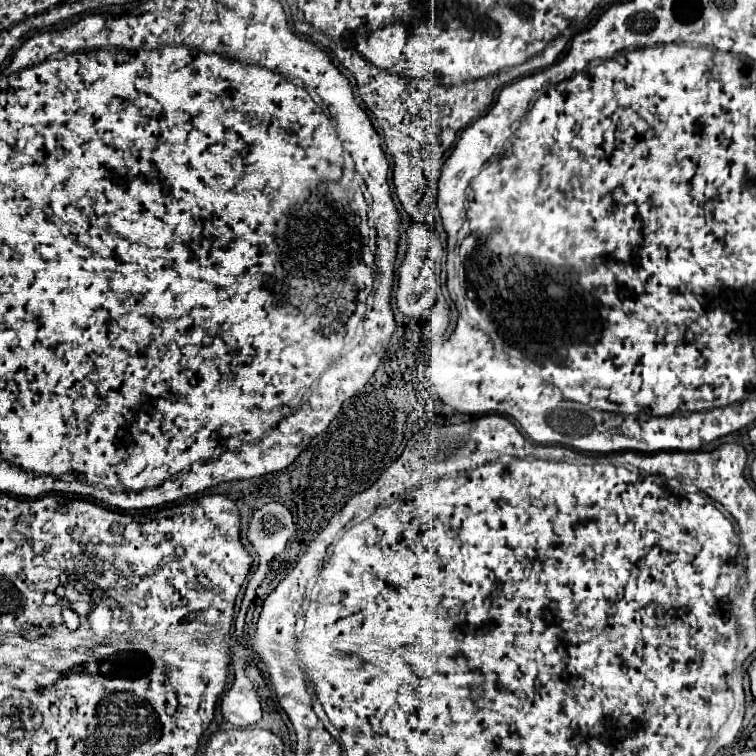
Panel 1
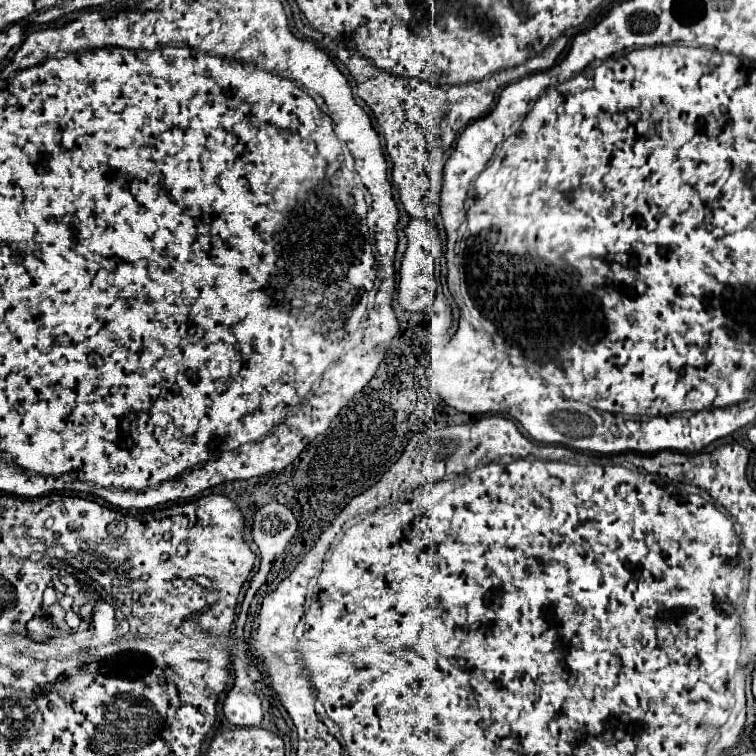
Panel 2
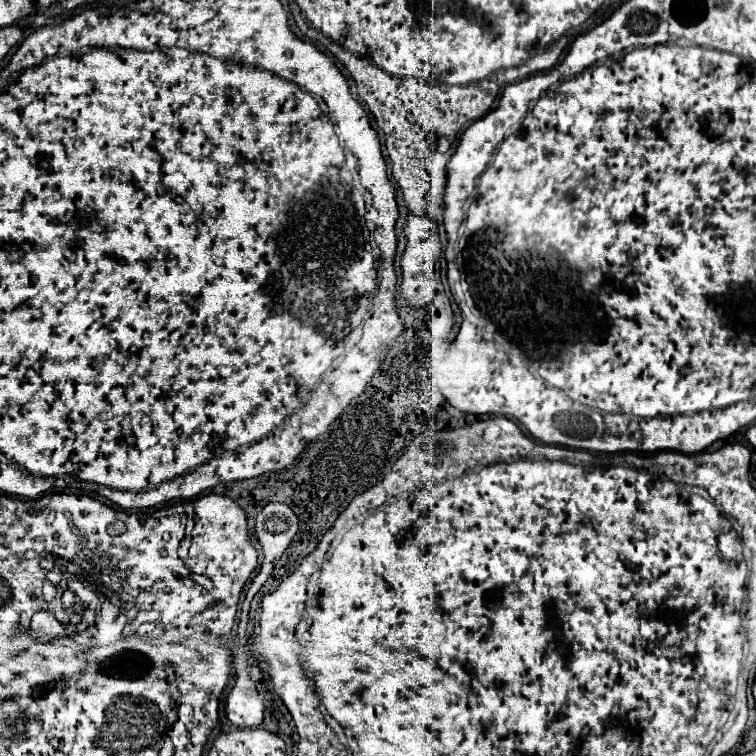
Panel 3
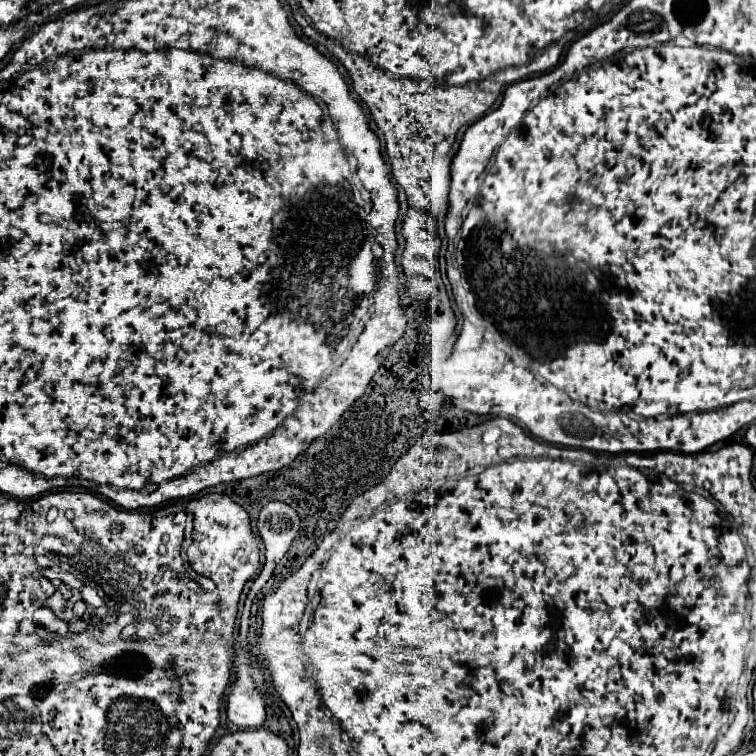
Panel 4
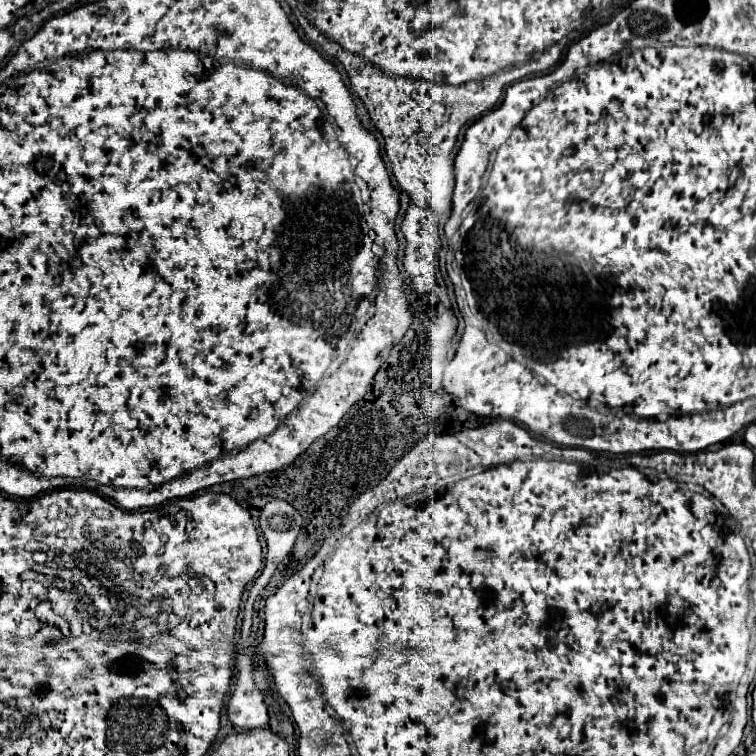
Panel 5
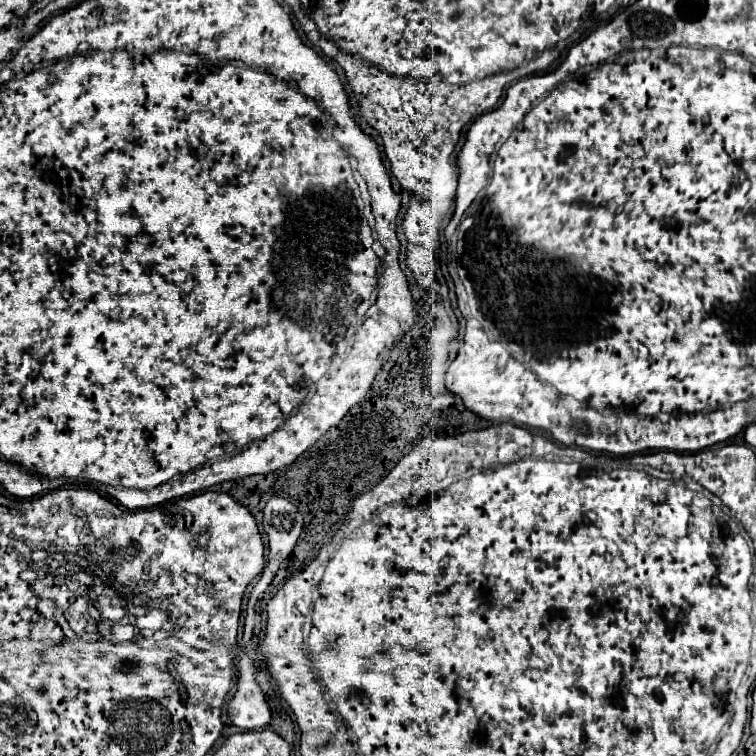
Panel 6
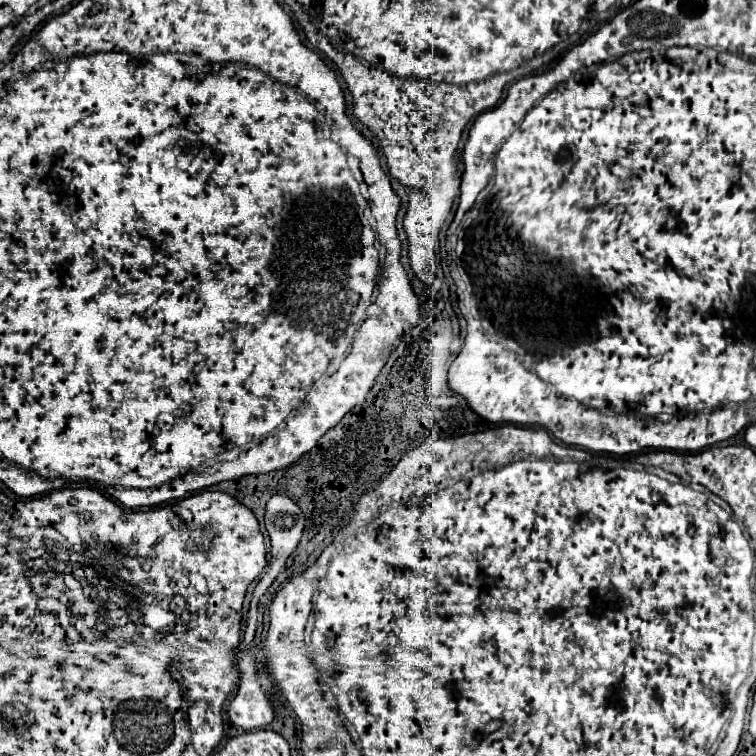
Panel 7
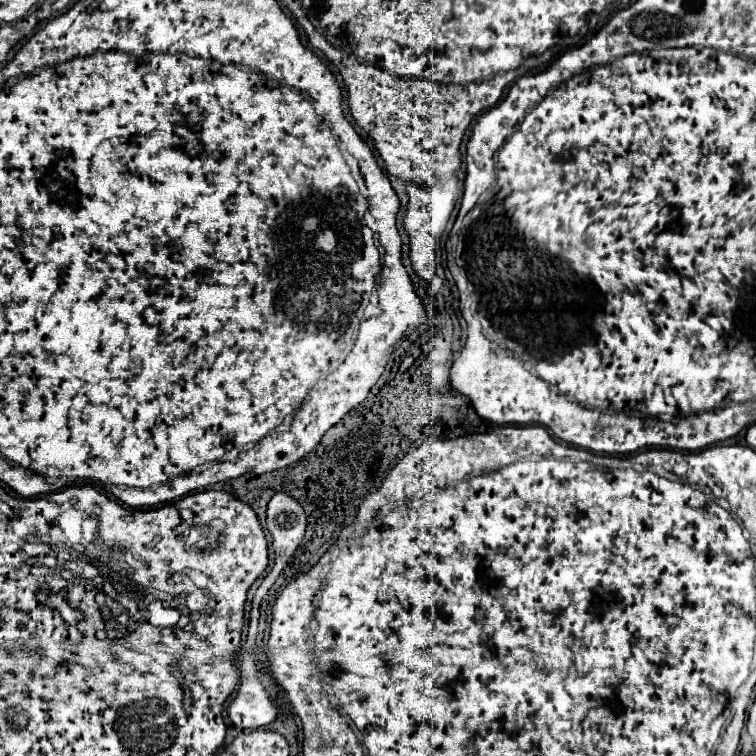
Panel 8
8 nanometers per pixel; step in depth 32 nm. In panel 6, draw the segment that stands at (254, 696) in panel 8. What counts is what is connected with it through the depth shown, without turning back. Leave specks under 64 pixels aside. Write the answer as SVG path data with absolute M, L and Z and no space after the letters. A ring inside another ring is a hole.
M238 672L238 688L228 702L228 718L242 730L264 728L270 722L270 708L260 686L254 680L254 672ZM252 676L252 678L240 678Z

